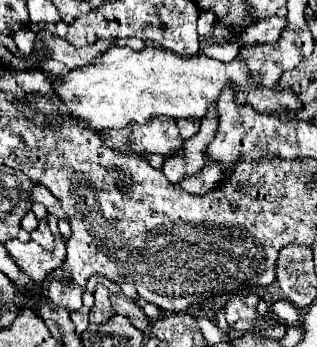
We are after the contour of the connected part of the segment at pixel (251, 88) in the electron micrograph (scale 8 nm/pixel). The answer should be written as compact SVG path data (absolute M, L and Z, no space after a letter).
M111 47L105 53L97 55L89 65L75 67L65 75L51 77L51 87L55 91L55 97L59 97L59 101L67 107L69 115L79 127L103 131L121 129L131 121L145 123L159 115L173 119L201 119L209 103L217 101L221 87L227 81L233 81L237 85L237 103L249 103L261 113L279 113L285 109L301 107L301 103L289 89L255 85L239 59L233 59L233 63L221 63L209 59L203 53L183 57L153 47L145 47L137 53L129 47Z

